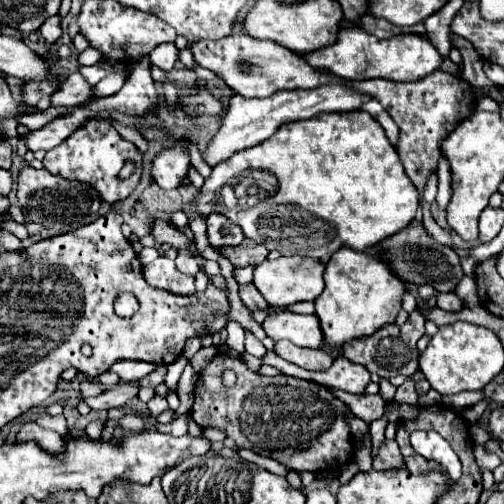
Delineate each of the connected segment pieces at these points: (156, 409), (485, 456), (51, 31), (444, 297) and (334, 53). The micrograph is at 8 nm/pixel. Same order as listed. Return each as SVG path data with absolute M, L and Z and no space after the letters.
M153 396L149 402L147 402L147 406L149 406L149 412L151 412L151 416L157 416L157 414L161 414L163 410L167 410L167 400L163 398L163 396Z
M475 445L474 448L473 453L480 468L493 471L501 464L499 457L494 453L487 453L482 445Z
M49 16L43 26L41 26L41 36L45 38L45 42L51 46L61 38L61 20L59 16Z
M437 294L437 306L449 312L459 312L465 308L465 302L457 294Z
M343 28L335 44L301 56L311 68L329 72L343 80L383 78L393 82L411 82L411 80L421 80L423 76L437 70L441 64L441 56L429 40L419 40L419 36L395 36L389 40L379 40L373 34L367 34L365 30L359 28Z

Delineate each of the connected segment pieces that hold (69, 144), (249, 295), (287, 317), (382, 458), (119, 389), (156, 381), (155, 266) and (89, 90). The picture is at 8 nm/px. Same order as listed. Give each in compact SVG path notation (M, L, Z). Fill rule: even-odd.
M89 120L87 124L83 124L83 128L79 128L79 132L73 132L71 138L67 138L63 144L59 144L57 148L45 154L43 168L61 178L83 180L85 184L91 184L93 188L97 188L97 192L103 196L105 202L115 204L119 200L125 200L135 190L141 178L141 152L137 150L135 144L121 138L119 132L109 122ZM127 160L135 164L135 170L129 178L119 180L117 174Z
M245 284L239 288L239 296L241 300L251 308L251 310L261 310L267 308L267 302L263 300L261 292L255 288L255 284Z
M281 310L265 318L263 330L273 340L291 340L293 344L307 348L323 346L323 334L319 332L319 320L315 320L315 314L307 316Z
M383 440L379 450L373 454L373 468L387 470L387 468L403 468L403 466L405 462L395 440Z
M121 382L113 388L107 388L103 394L91 398L87 404L91 410L111 410L111 408L123 408L127 402L131 402L137 396L139 386Z
M157 366L157 370L153 374L139 380L140 386L159 386L163 382L163 378L165 378L165 372L167 372L165 366Z
M159 256L151 264L143 268L147 284L153 288L163 288L169 292L179 292L179 294L191 294L195 292L195 278L179 272L175 268L175 262L169 258Z
M73 72L65 78L63 88L51 96L53 106L81 106L95 96L93 86L79 74Z

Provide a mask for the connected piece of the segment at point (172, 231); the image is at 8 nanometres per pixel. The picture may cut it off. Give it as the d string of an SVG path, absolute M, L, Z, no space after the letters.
M155 220L153 228L151 228L151 234L155 236L155 240L157 240L159 244L171 244L171 246L173 246L173 248L177 248L177 250L187 248L187 250L197 258L199 266L203 268L205 260L197 256L197 252L195 252L195 244L193 244L193 242L189 242L189 240L187 240L187 236L185 236L185 234L181 234L181 232L179 232L177 228L173 228L171 224L167 224L167 222L163 222L163 220Z

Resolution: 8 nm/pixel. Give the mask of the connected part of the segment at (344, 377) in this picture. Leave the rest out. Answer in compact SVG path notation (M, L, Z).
M271 350L267 352L263 362L279 368L287 376L313 380L317 384L325 384L325 386L331 386L331 388L337 388L337 390L345 390L345 392L351 392L351 394L361 394L365 390L365 386L369 384L367 368L347 360L345 356L337 356L333 366L329 370L323 370L323 372L301 370L301 368L289 364L287 360L281 360L279 356L275 356L275 352L271 352Z

